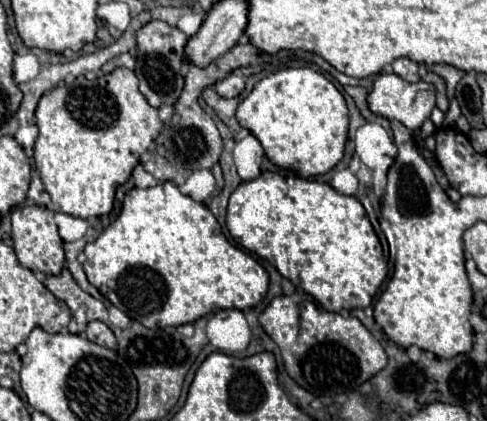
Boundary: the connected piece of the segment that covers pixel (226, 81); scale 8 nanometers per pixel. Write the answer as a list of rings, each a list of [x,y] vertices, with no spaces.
[[[229,74],[219,84],[215,84],[215,92],[219,96],[223,96],[223,98],[235,98],[235,96],[239,96],[243,92],[243,88],[245,88],[245,82],[237,74]]]

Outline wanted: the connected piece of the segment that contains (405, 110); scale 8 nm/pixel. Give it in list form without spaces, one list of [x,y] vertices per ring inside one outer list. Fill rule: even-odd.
[[[381,72],[373,80],[373,88],[369,92],[367,102],[369,102],[369,108],[375,114],[379,114],[379,116],[383,116],[387,120],[399,120],[409,130],[417,130],[431,116],[431,110],[437,104],[435,94],[437,94],[435,86],[429,84],[429,82],[419,80],[419,82],[411,84],[411,82],[405,82],[403,78],[399,78],[397,74],[393,74],[393,72]]]

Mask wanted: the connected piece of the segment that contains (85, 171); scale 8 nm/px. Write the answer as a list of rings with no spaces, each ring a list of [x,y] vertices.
[[[115,68],[111,74],[97,76],[93,80],[79,76],[73,84],[59,84],[51,92],[43,94],[35,120],[39,128],[33,158],[35,168],[55,204],[55,210],[77,218],[95,218],[111,212],[117,188],[129,180],[133,168],[139,164],[141,154],[151,148],[163,130],[157,108],[145,100],[145,96],[139,92],[137,76],[127,68]]]

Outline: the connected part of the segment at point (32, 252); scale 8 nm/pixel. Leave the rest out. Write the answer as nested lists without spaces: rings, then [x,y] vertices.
[[[17,206],[11,212],[11,238],[13,248],[19,258],[19,262],[29,270],[39,270],[43,274],[59,274],[63,270],[65,252],[63,252],[63,240],[57,232],[57,224],[53,220],[53,212],[43,206]]]

